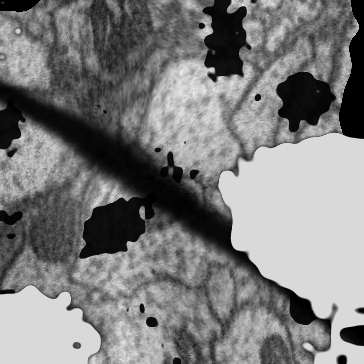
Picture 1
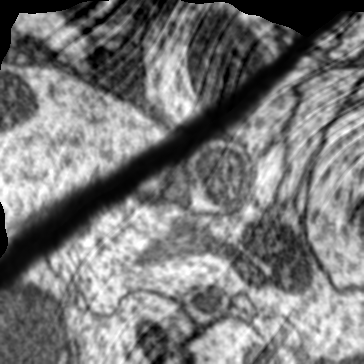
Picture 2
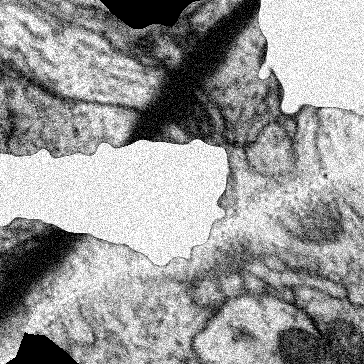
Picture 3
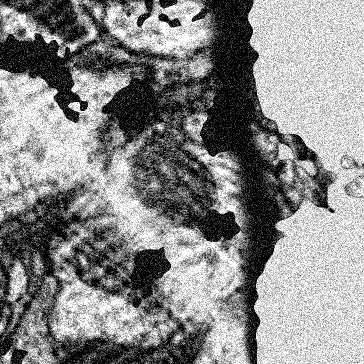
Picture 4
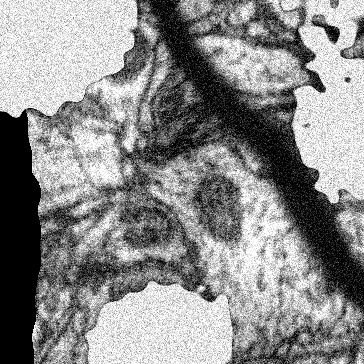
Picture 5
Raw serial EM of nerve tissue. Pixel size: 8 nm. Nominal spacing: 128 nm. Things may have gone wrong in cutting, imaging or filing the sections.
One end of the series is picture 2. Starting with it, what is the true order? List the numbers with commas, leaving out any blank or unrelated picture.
2, 1, 3, 4, 5

